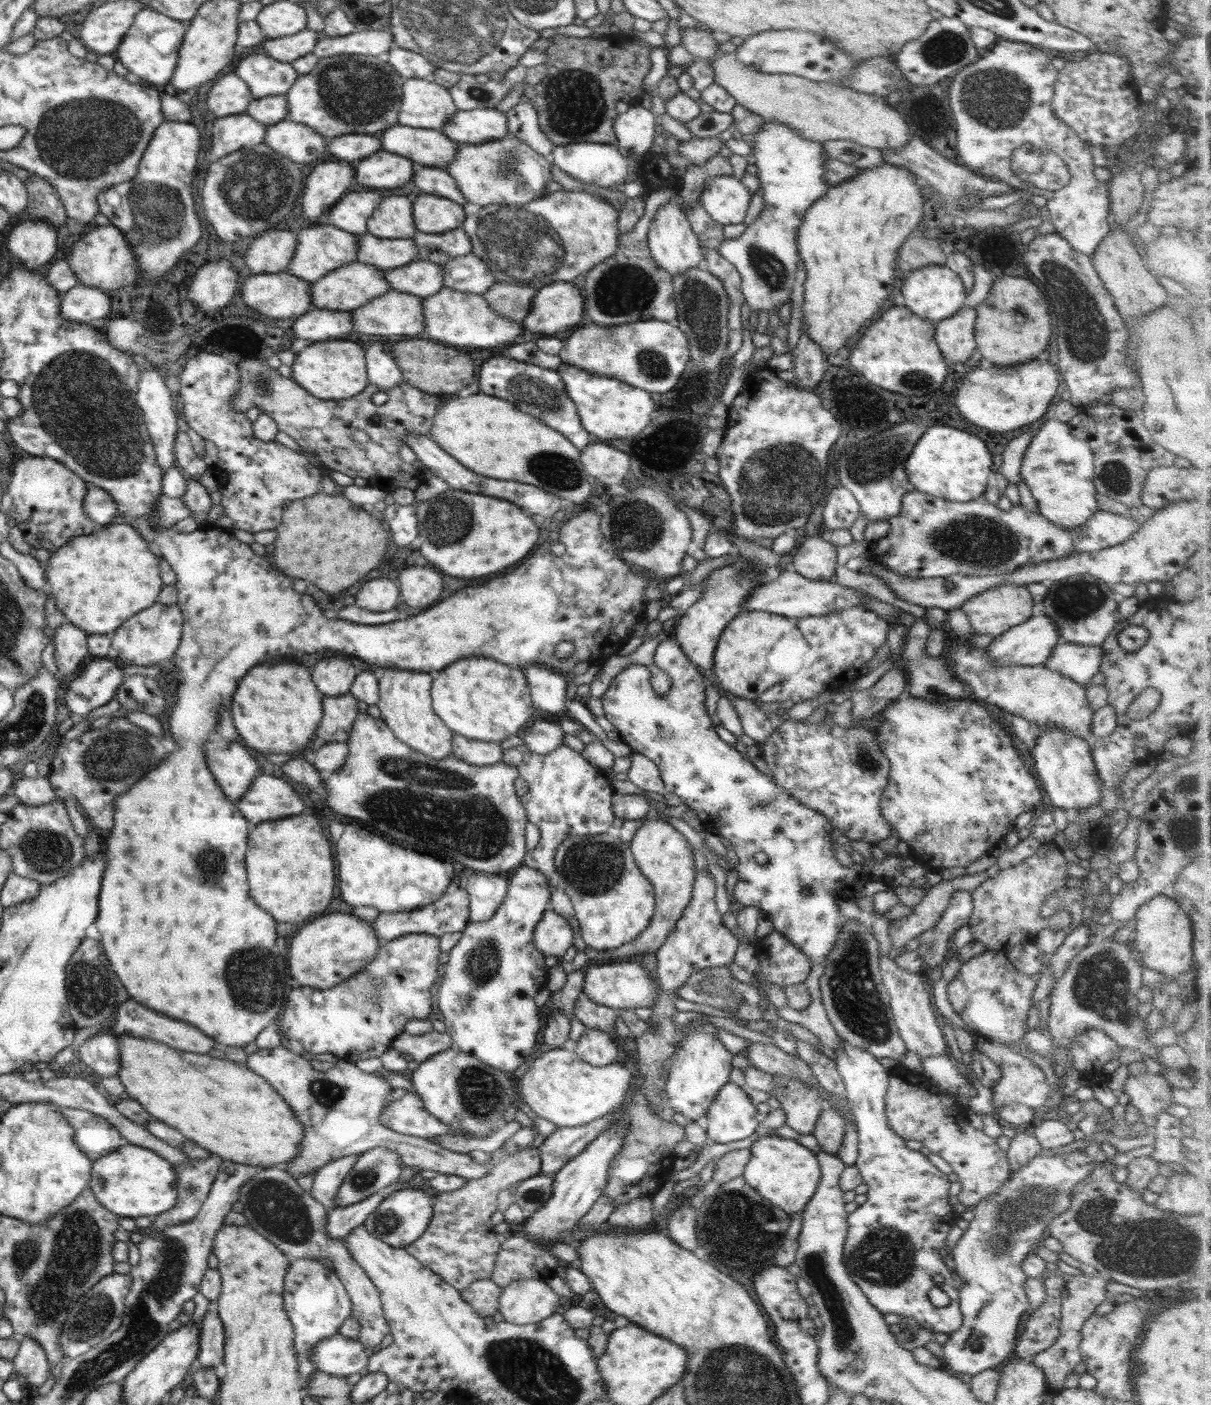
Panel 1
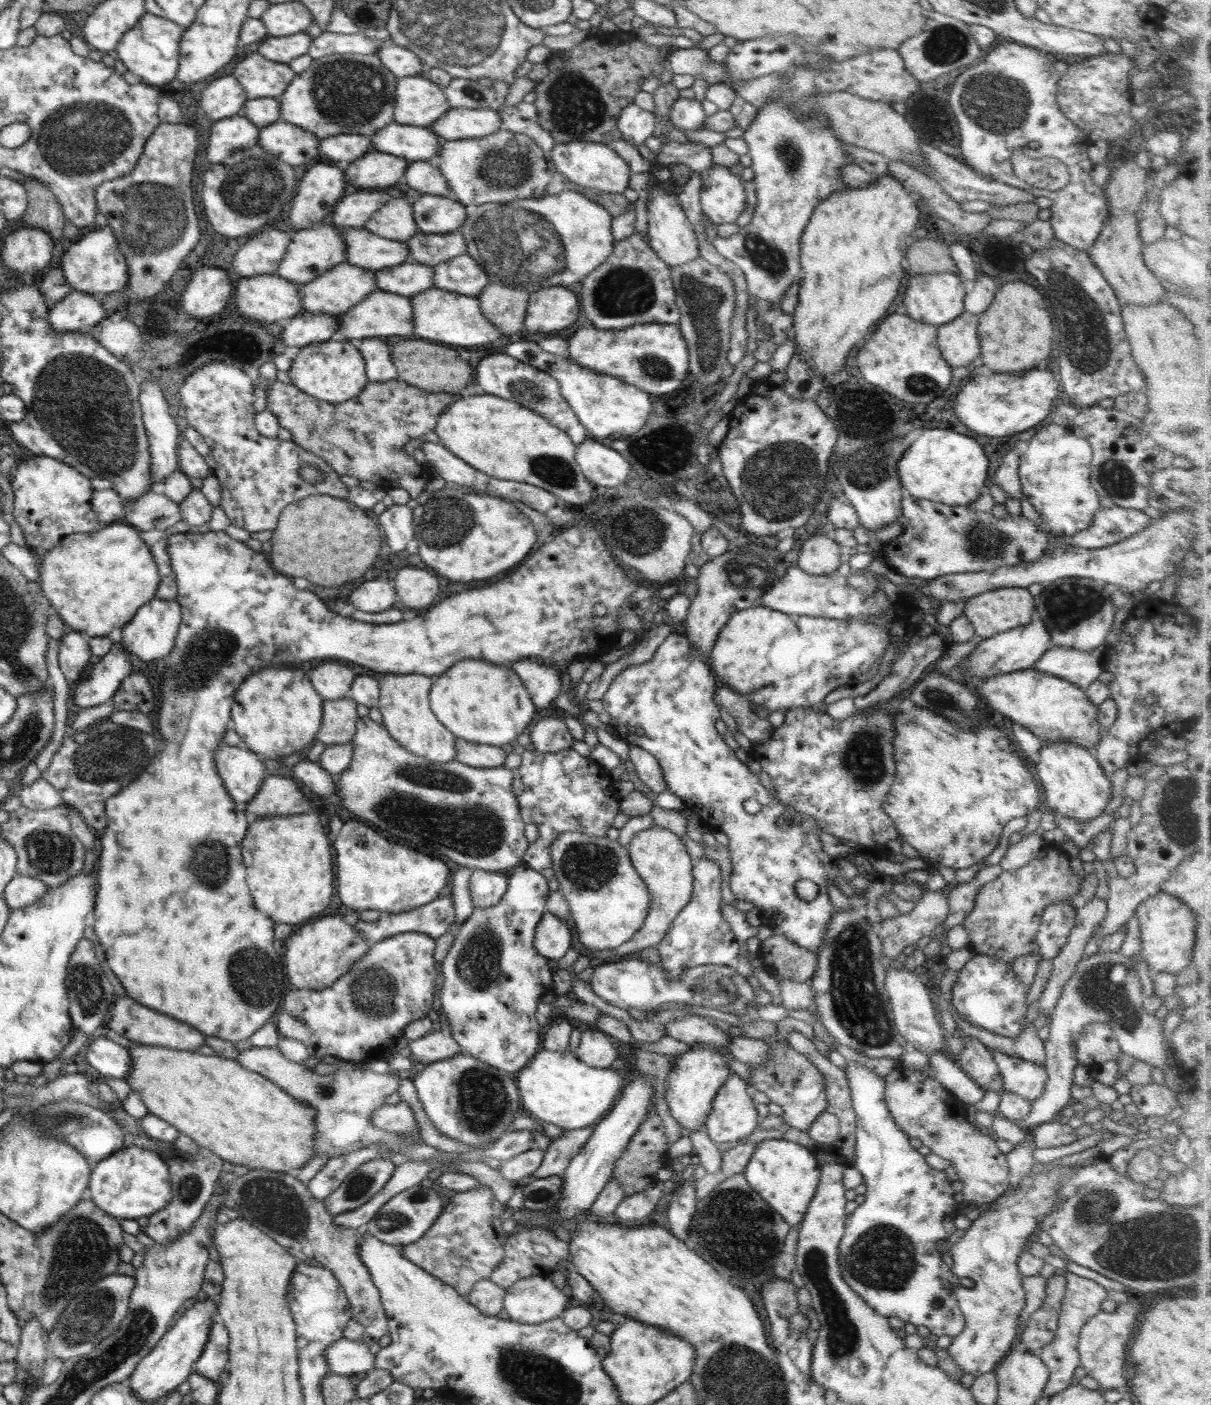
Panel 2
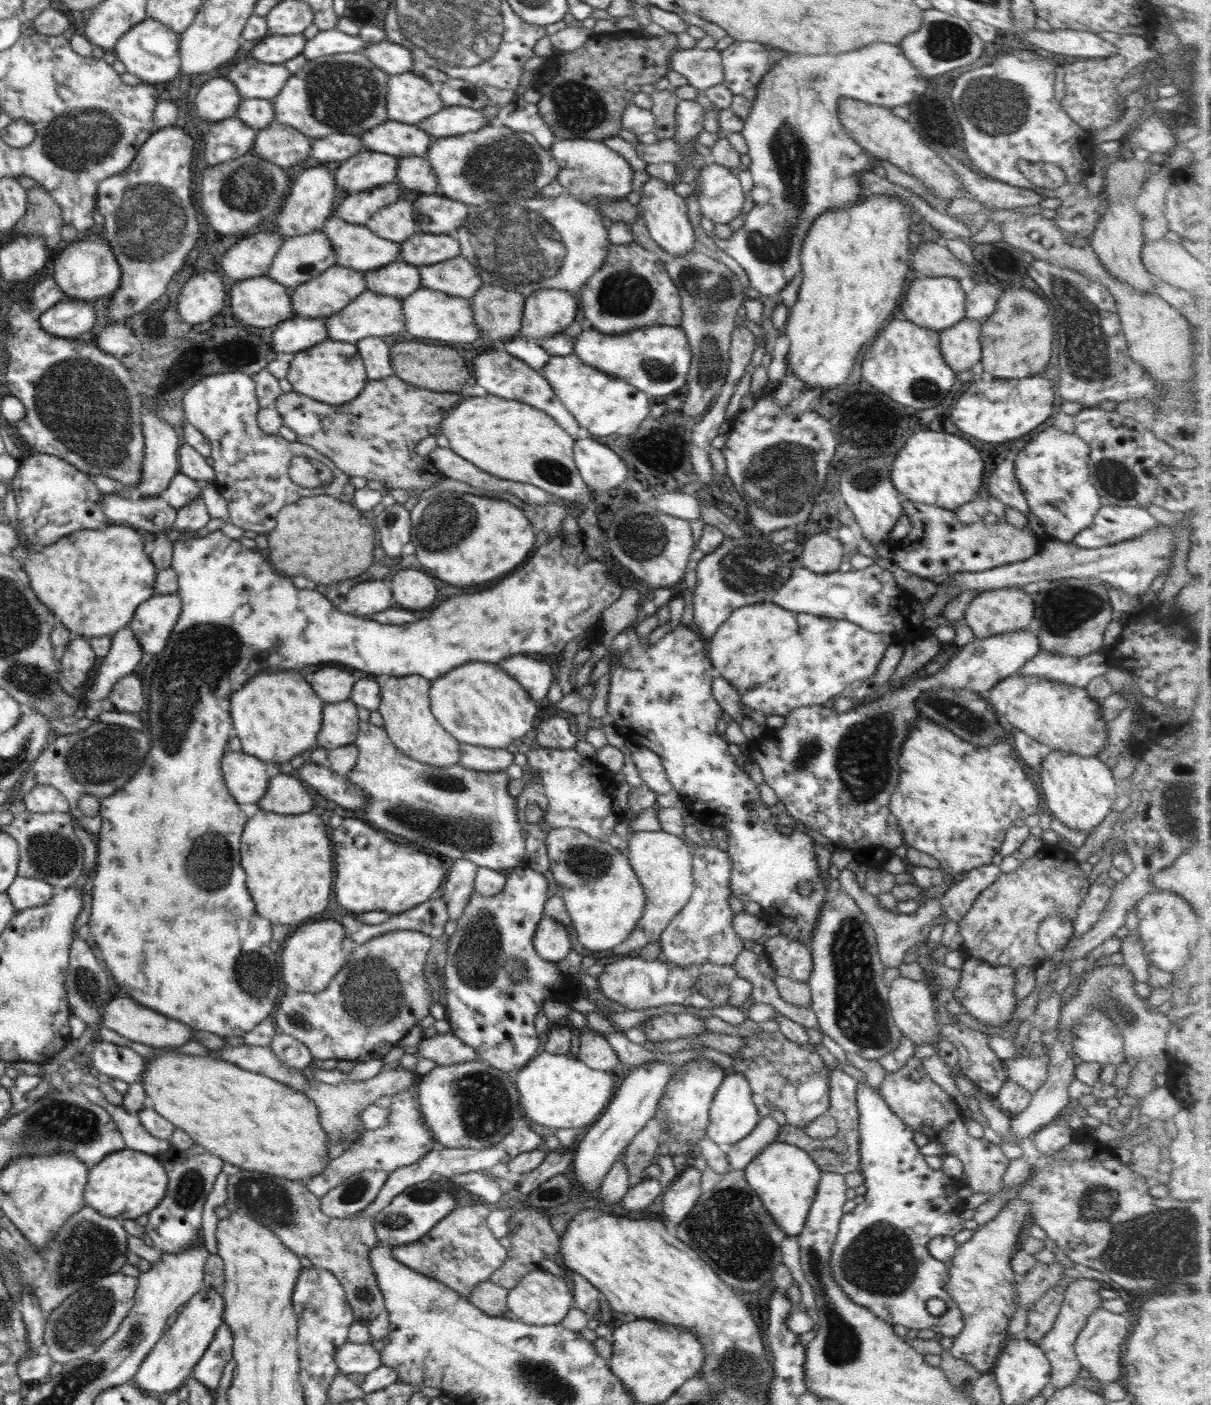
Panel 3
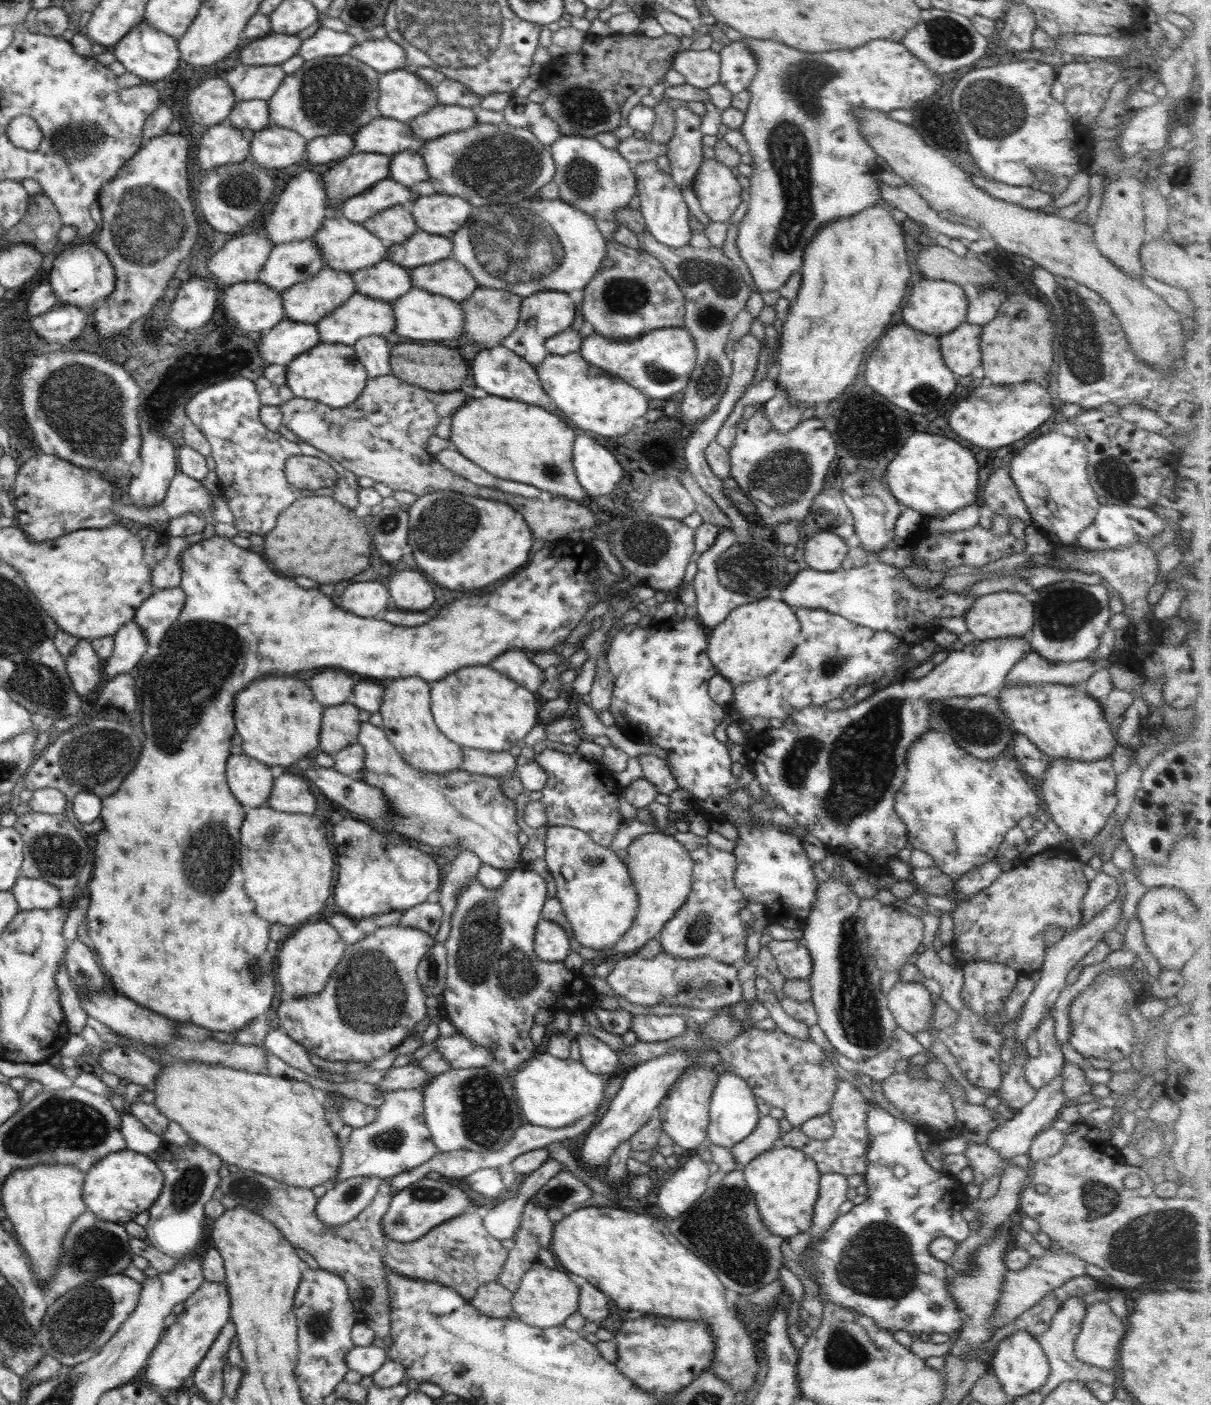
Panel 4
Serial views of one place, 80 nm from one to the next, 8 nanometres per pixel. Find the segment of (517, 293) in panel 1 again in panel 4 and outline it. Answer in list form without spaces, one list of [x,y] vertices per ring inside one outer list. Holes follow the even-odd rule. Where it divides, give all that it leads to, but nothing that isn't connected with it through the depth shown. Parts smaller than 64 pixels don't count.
[[[479,287],[468,299],[460,303],[465,320],[462,336],[468,336],[477,344],[501,345],[517,327],[522,300],[520,296],[508,291]]]

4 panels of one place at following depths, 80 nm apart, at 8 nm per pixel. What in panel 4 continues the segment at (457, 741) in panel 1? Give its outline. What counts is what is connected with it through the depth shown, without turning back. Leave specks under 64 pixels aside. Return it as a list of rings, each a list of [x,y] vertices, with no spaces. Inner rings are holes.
[[[464,747],[461,770],[472,774],[488,775],[490,778],[517,776],[517,758],[509,752],[490,752]]]

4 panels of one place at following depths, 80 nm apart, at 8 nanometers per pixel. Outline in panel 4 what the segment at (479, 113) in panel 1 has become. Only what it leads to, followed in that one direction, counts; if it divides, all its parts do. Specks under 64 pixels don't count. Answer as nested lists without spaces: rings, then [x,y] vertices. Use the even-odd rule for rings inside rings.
[[[438,103],[407,124],[422,142],[426,142],[450,132],[468,130],[476,123],[476,115],[471,108]]]

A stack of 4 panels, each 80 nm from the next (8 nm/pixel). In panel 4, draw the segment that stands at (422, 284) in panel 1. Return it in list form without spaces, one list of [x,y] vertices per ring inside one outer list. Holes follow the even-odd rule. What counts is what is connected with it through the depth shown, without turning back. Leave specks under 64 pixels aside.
[[[386,259],[352,273],[352,282],[356,292],[362,296],[391,303],[413,288],[409,272],[403,266]]]

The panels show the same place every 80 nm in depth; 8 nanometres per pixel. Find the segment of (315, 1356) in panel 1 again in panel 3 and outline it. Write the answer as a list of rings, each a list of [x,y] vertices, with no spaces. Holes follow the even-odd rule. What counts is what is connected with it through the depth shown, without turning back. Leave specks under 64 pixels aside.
[[[345,1342],[336,1351],[335,1363],[343,1375],[368,1375],[382,1366],[381,1353],[376,1351],[370,1342],[362,1344]]]

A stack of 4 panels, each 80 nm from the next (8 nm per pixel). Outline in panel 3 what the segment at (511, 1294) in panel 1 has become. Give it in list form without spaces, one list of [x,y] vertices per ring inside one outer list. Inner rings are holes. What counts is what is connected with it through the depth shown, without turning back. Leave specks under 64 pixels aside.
[[[539,1269],[526,1274],[516,1287],[509,1290],[507,1306],[517,1321],[536,1326],[553,1325],[564,1320],[568,1310],[574,1306],[574,1294],[567,1278],[558,1279],[550,1272]]]

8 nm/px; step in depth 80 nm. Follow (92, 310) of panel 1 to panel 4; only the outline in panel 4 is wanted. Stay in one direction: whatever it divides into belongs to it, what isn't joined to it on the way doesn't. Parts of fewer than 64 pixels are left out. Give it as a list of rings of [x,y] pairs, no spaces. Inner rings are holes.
[[[58,305],[49,312],[40,314],[31,319],[31,329],[43,343],[53,346],[55,343],[60,347],[70,346],[80,337],[88,316],[76,306]]]

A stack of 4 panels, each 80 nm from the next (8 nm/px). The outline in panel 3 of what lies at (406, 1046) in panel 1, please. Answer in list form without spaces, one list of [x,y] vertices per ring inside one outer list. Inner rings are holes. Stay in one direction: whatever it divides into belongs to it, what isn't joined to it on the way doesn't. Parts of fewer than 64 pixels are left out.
[[[451,1031],[447,1033],[438,1032],[432,1038],[424,1037],[415,1051],[417,1051],[418,1056],[430,1058],[442,1066],[478,1061],[475,1050],[464,1044]]]

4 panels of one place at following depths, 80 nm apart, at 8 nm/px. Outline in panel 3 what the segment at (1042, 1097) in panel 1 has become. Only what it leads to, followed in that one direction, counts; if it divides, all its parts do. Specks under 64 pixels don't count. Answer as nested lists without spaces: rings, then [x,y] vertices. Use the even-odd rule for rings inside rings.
[[[1044,1044],[1043,1053],[1037,1058],[1018,1058],[1006,1059],[1005,1075],[1007,1080],[1019,1084],[1028,1092],[1035,1093],[1044,1084],[1048,1078],[1048,1061],[1050,1057],[1047,1055],[1048,1047]]]

